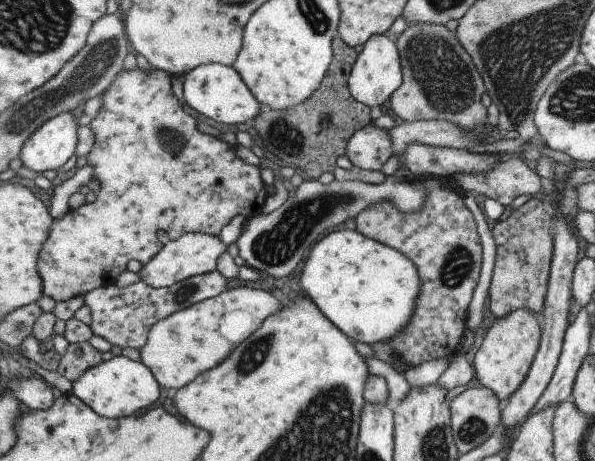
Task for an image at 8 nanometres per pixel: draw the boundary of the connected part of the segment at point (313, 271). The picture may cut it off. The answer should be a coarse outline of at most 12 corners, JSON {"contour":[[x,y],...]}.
{"contour":[[359,230],[326,235],[302,292],[350,338],[391,343],[424,279]]}

